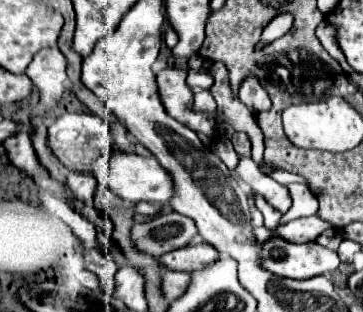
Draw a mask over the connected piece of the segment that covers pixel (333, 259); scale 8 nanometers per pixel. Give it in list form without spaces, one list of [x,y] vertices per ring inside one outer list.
[[[271,236],[259,250],[261,268],[293,280],[307,280],[325,272],[337,270],[341,264],[335,250],[321,244],[289,244],[277,236]]]

